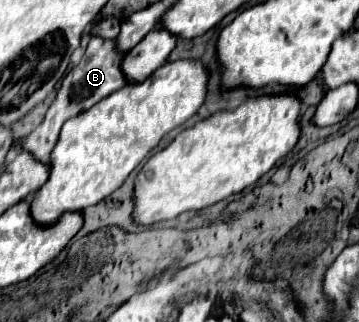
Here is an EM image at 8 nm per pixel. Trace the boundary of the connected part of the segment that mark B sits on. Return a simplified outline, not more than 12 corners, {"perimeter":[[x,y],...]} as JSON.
{"perimeter":[[91,38],[23,150],[45,162],[61,126],[123,88],[113,40]]}

